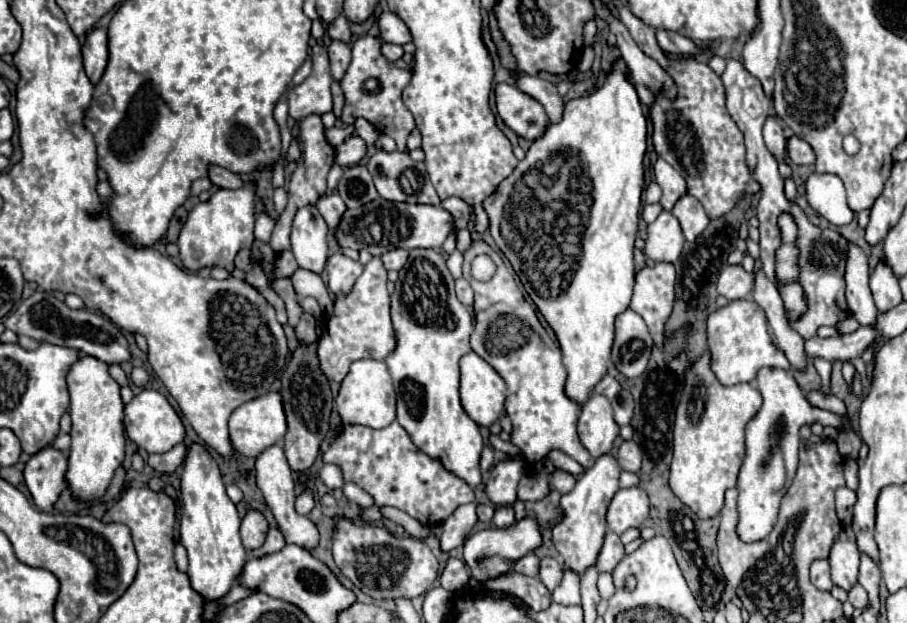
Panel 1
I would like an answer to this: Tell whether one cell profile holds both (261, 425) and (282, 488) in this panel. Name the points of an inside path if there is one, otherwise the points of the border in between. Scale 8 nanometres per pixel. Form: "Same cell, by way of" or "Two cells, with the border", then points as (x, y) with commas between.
Two cells, with the border (257, 458), (262, 454), (262, 451), (265, 451), (266, 449), (268, 449), (268, 447), (272, 447), (272, 445), (282, 443)

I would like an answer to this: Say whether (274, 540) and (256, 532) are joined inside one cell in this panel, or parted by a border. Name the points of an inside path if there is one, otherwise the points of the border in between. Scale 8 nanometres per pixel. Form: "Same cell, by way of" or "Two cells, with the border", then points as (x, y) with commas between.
Two cells, with the border (250, 556), (252, 554), (252, 551), (255, 551), (257, 548), (262, 547), (262, 545), (265, 543), (266, 535), (270, 527)

